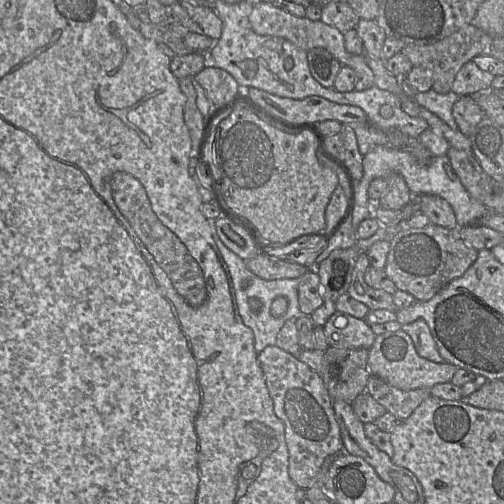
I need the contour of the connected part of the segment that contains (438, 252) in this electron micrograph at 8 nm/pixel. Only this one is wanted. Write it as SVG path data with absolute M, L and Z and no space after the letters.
M430 223L424 228L408 228L400 231L390 241L390 249L384 271L398 290L414 296L417 301L428 301L435 296L445 285L455 278L461 277L476 261L478 250L464 243L458 229L447 229Z

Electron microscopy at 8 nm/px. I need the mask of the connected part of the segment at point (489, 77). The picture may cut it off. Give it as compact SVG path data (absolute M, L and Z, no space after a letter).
M473 61L465 63L458 71L451 91L459 96L471 96L492 90L494 75L480 69Z

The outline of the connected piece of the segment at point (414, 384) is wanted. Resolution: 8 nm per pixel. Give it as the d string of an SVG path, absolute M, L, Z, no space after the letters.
M402 330L376 336L373 345L368 349L367 367L372 376L401 390L430 389L436 384L451 382L458 369L453 364L436 363L420 357L411 337Z

